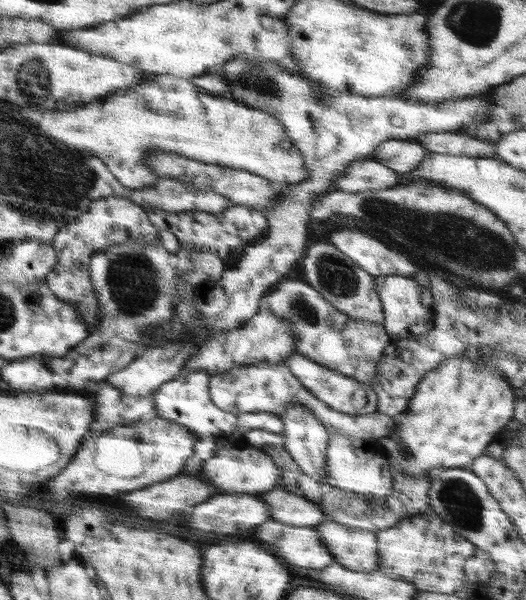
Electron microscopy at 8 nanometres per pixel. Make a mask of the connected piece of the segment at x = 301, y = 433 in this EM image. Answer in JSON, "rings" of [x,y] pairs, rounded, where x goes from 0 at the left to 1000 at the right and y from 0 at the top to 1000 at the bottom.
{"rings":[[[549,675],[534,688],[538,748],[578,790],[620,802],[618,763],[625,723],[584,678]]]}

